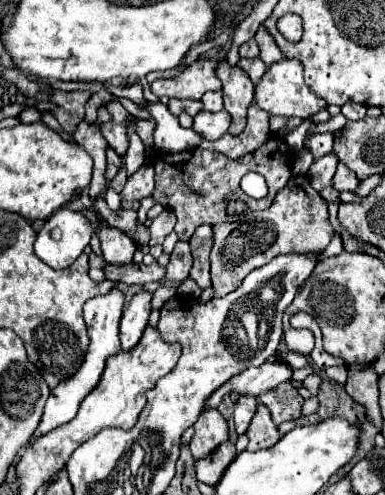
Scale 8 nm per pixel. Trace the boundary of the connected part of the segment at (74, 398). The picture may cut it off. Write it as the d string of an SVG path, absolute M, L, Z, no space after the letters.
M112 289L108 295L98 295L98 297L90 299L90 301L86 301L86 305L84 305L84 321L86 321L88 335L90 335L90 345L88 345L86 357L84 357L82 365L78 367L78 373L74 373L74 377L68 377L66 381L62 381L62 385L54 387L54 391L50 393L50 397L46 401L46 409L42 413L42 421L40 421L40 425L34 431L34 437L30 441L50 433L52 429L60 427L62 423L72 421L74 415L78 413L78 407L80 407L82 399L98 385L100 375L102 375L104 365L106 365L106 359L120 351L118 323L120 323L120 317L122 317L122 307L124 307L124 295L118 289Z

